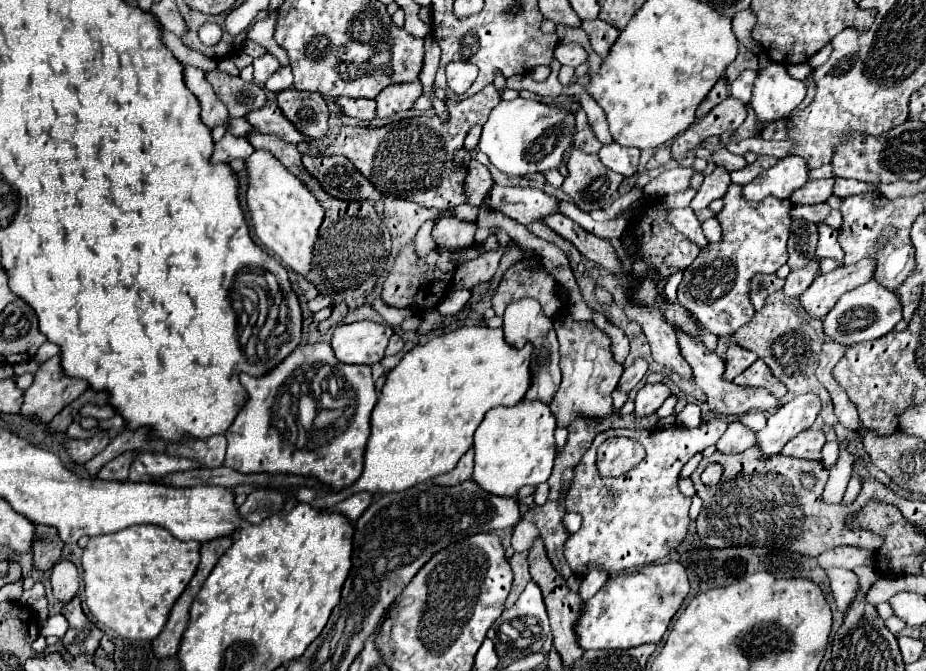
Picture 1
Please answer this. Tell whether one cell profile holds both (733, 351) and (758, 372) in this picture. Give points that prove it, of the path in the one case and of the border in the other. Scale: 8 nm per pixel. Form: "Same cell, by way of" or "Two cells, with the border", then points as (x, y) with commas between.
Two cells, with the border (734, 381), (734, 378), (737, 378), (740, 374), (742, 374), (742, 372), (744, 372), (744, 370), (747, 370), (756, 360), (759, 359)

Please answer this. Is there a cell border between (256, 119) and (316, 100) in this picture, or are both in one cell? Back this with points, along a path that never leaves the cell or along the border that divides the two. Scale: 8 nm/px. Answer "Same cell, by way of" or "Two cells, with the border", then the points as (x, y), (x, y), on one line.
Two cells, with the border (275, 100), (280, 107), (281, 113), (292, 122), (298, 129), (298, 132), (301, 132), (312, 142)

